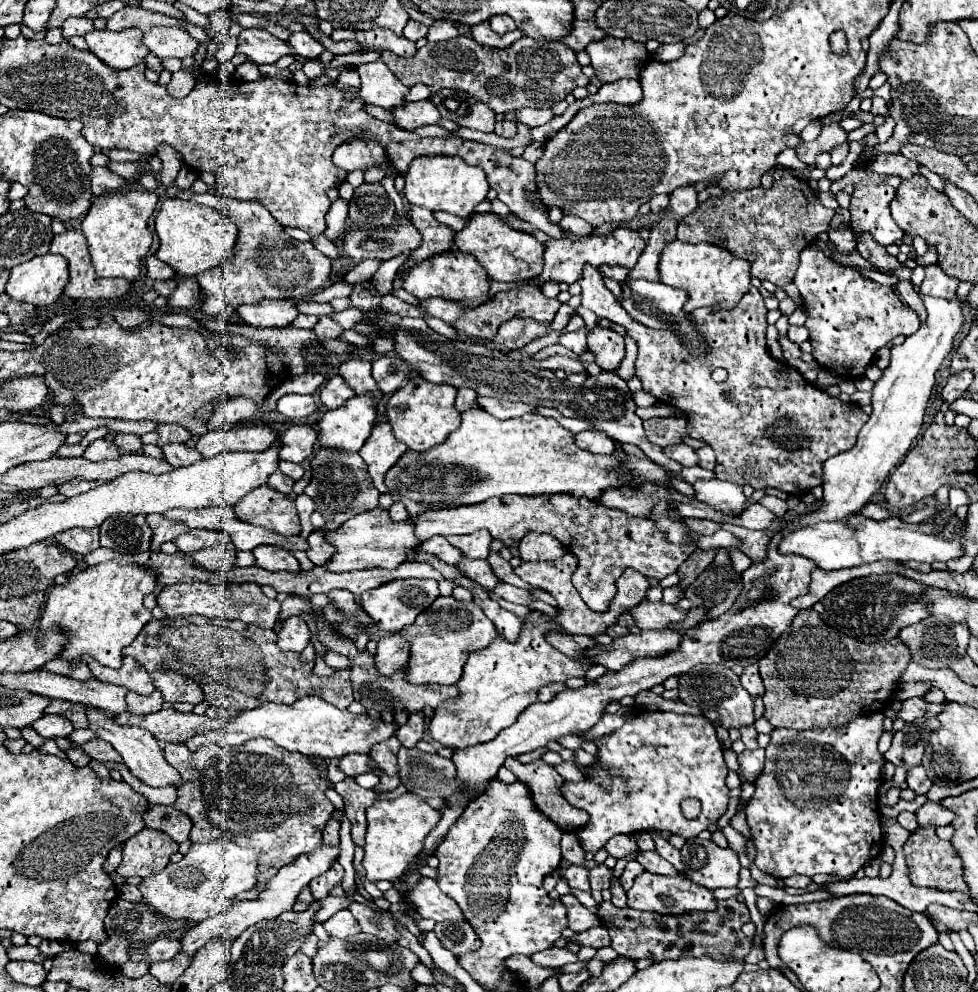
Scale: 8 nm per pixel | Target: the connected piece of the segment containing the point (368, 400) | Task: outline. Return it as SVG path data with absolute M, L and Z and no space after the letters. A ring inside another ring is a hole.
M366 391L354 395L342 407L326 411L320 419L320 445L360 451L378 417L376 397Z

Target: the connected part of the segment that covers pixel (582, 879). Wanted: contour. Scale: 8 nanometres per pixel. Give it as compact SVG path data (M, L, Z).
M592 859L592 861L586 861L584 865L572 865L566 869L566 879L568 879L568 885L570 887L576 887L576 889L584 889L584 891L590 891L590 885L588 885L588 873L592 867L596 867L598 863Z

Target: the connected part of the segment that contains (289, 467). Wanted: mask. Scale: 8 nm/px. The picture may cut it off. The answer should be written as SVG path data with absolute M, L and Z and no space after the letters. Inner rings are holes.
M287 461L279 462L279 469L287 476L295 481L300 480L304 475L304 470L299 464L294 464Z

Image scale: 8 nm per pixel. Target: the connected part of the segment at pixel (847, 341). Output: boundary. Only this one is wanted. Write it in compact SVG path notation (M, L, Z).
M806 247L800 253L800 265L798 265L794 283L796 283L796 287L798 287L800 295L802 295L804 309L808 313L808 319L806 319L804 325L810 331L810 343L814 347L812 355L822 367L830 369L832 373L840 375L842 379L858 379L858 377L862 377L866 367L872 363L874 353L880 347L890 343L896 335L908 337L920 327L918 315L898 299L898 295L896 295L892 285L880 285L880 283L876 283L872 279L866 279L862 273L858 273L852 267L844 267L844 265L834 263L818 247Z

